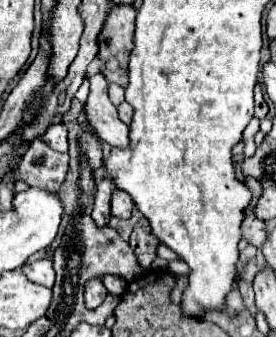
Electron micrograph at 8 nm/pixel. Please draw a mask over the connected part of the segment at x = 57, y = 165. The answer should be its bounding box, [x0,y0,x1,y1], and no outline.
[18,139,68,191]

